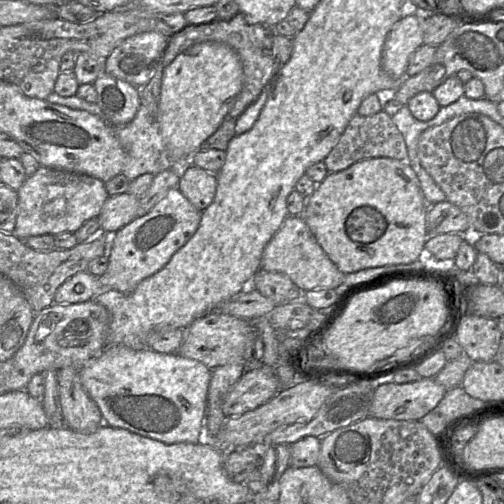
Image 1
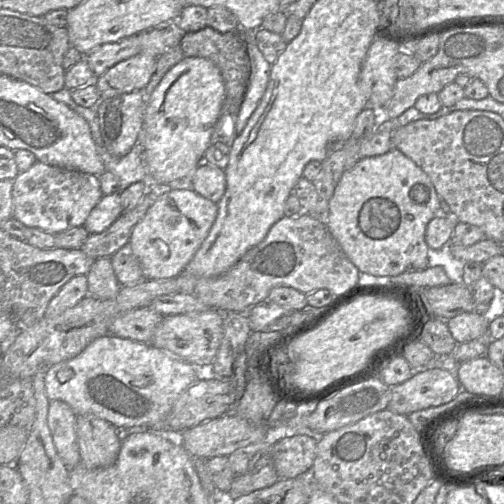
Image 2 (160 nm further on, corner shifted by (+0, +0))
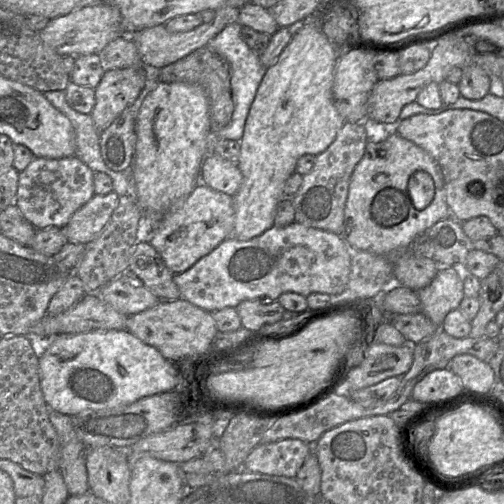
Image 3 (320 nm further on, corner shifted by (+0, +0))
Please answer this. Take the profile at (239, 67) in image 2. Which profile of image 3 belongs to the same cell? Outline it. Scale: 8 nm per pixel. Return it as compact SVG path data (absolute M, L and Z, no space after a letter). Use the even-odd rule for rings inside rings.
M200 47L171 64L160 68L158 80L159 83L185 82L201 87L208 100L210 131L212 134L217 134L230 122L234 110L230 66L223 57L213 53L207 47Z

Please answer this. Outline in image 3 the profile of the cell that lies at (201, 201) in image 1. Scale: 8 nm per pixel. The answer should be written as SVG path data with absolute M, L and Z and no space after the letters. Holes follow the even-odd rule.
M216 153L205 157L201 165L200 176L208 187L231 196L237 193L243 180L237 163Z

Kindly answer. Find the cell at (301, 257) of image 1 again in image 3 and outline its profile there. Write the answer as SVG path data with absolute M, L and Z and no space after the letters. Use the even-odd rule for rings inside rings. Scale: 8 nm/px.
M297 221L284 226L273 226L248 241L229 237L193 266L173 277L181 298L209 312L226 307L235 308L244 300L277 300L285 292L307 297L311 293L341 294L347 287L351 270L348 244L337 233L309 227Z

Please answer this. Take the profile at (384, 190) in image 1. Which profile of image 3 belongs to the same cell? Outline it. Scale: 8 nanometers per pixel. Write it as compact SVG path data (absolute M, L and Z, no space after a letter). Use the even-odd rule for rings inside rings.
M393 133L383 142L367 142L364 155L350 178L340 236L352 247L385 256L393 263L393 275L402 286L417 291L432 282L438 269L433 258L411 253L410 244L418 235L424 234L427 229L449 215L444 179L437 162L413 142Z

